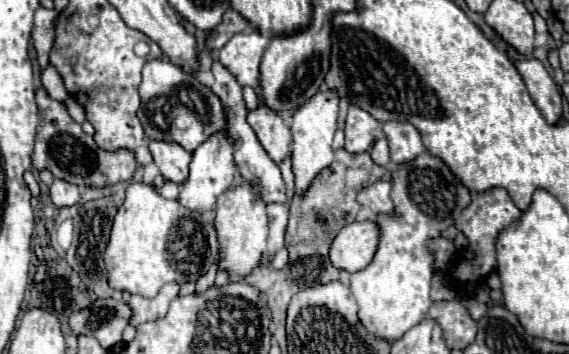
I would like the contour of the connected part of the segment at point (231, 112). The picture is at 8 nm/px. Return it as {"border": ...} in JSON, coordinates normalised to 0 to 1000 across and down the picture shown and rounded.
{"border":[[[378,167],[374,172],[374,212],[378,212],[378,234],[374,234],[374,263],[385,268],[385,280],[392,285],[395,308],[399,308],[399,336],[402,336],[402,381],[406,393],[413,393],[413,460],[420,472],[420,489],[427,500],[431,517],[441,517],[448,551],[455,551],[455,562],[462,562],[469,579],[473,573],[501,573],[501,517],[490,483],[490,466],[466,432],[466,421],[459,415],[448,370],[441,364],[441,353],[434,347],[434,302],[427,285],[427,246],[413,229],[413,218]]]}

